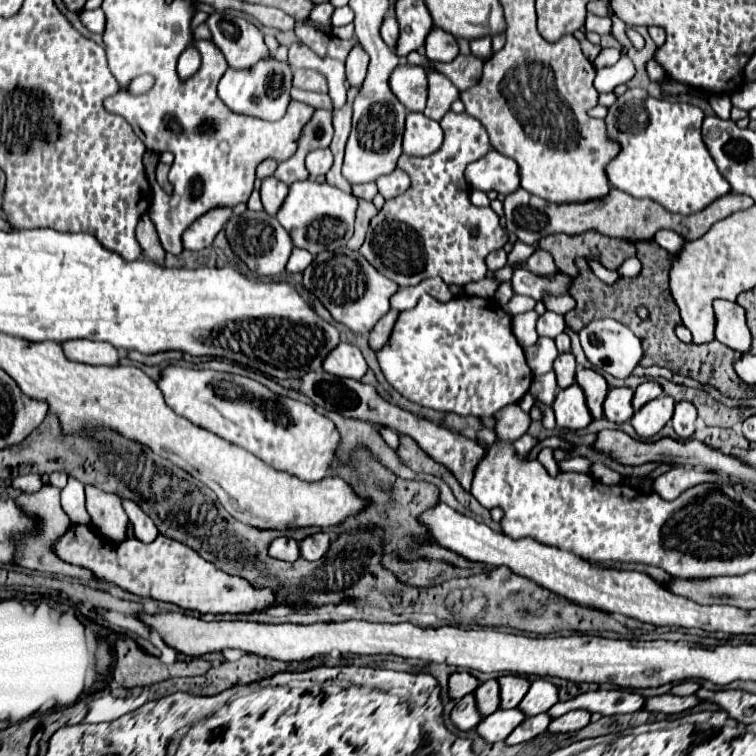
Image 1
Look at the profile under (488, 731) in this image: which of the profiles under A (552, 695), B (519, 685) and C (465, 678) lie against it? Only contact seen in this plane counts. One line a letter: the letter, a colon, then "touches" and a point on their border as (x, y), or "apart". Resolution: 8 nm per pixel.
A: touches (522, 711)
B: touches (508, 708)
C: apart

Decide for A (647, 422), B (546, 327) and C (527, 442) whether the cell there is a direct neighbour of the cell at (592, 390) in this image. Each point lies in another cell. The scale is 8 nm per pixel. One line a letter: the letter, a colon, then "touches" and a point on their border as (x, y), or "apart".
A: apart
B: apart
C: apart

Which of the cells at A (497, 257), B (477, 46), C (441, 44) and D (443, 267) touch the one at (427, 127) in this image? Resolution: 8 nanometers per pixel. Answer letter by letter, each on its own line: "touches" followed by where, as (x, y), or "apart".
A: apart
B: apart
C: apart
D: touches (433, 152)

